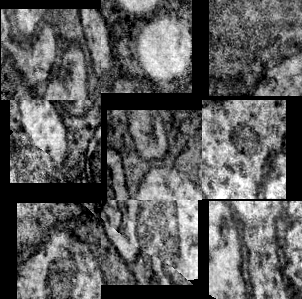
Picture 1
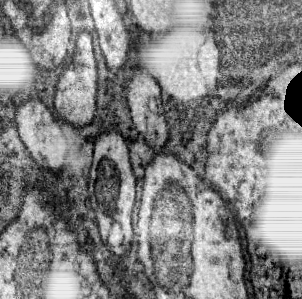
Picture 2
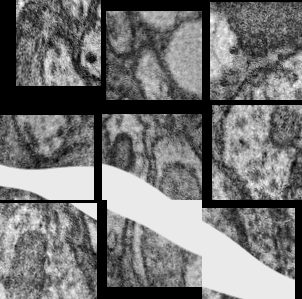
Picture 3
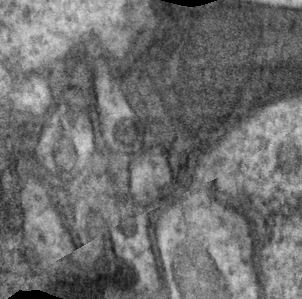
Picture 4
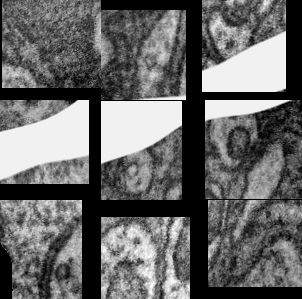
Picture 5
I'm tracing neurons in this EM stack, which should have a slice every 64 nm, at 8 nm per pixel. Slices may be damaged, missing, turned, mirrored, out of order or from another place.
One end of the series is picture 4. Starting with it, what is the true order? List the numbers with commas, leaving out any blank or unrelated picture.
4, 5, 1, 2, 3

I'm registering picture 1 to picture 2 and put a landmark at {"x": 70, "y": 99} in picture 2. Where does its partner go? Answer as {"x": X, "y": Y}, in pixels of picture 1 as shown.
{"x": 59, "y": 99}

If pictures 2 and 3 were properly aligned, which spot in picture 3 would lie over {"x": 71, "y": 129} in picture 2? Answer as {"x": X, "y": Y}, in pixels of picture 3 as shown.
{"x": 74, "y": 119}

